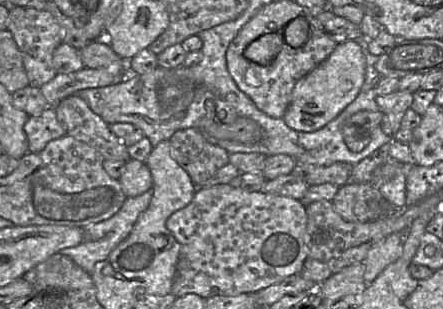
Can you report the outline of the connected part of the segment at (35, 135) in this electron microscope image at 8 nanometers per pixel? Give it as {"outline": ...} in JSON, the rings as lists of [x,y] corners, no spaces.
{"outline":[[[47,107],[38,116],[31,116],[24,126],[28,139],[28,152],[42,151],[46,145],[67,134],[65,127],[58,120],[55,107]]]}

